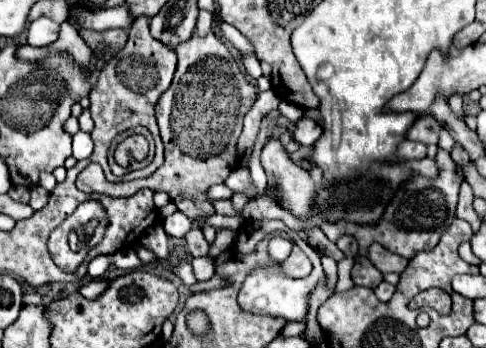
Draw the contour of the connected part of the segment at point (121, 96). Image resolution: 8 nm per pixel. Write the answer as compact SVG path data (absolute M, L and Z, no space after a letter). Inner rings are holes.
M140 16L140 18L134 20L134 24L130 28L126 46L118 54L114 54L106 62L106 66L102 68L102 72L98 74L98 80L92 86L92 90L90 90L90 100L92 100L90 112L92 112L92 118L120 118L116 112L130 112L128 126L94 126L94 130L90 132L90 138L94 142L94 152L90 156L90 162L100 164L108 181L119 182L146 178L154 170L158 170L162 166L164 146L162 146L162 140L160 140L160 134L158 134L158 124L156 124L156 118L154 118L154 106L156 106L158 98L162 96L162 92L166 92L166 88L172 82L174 70L176 70L176 60L178 58L176 58L174 48L170 48L168 44L152 38L150 36L150 30L148 30L148 18L146 16ZM138 124L150 128L150 132L152 132L152 136L156 140L156 156L154 156L152 164L148 164L146 168L118 177L112 174L108 160L106 160L108 146L110 146L110 142L114 140L114 136L118 132L122 132L126 128L132 128L132 126L138 126Z

